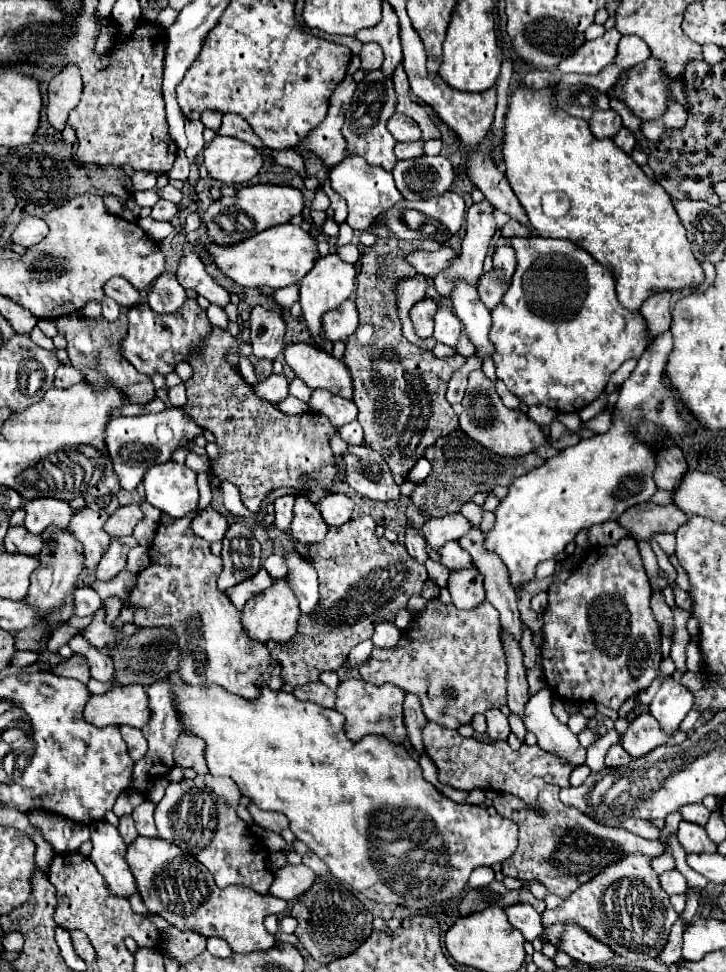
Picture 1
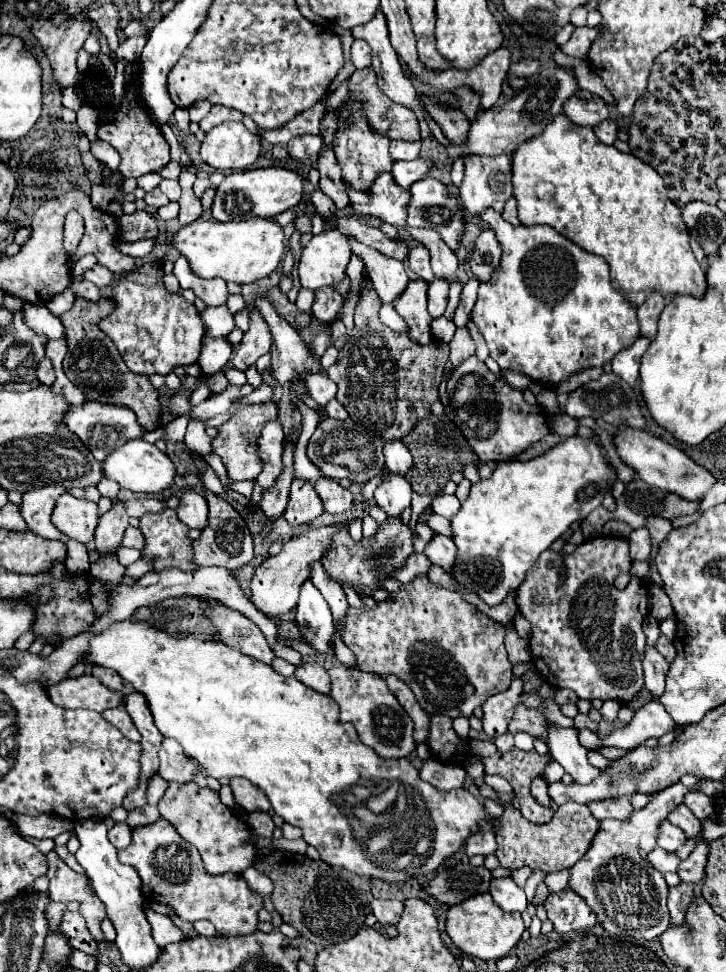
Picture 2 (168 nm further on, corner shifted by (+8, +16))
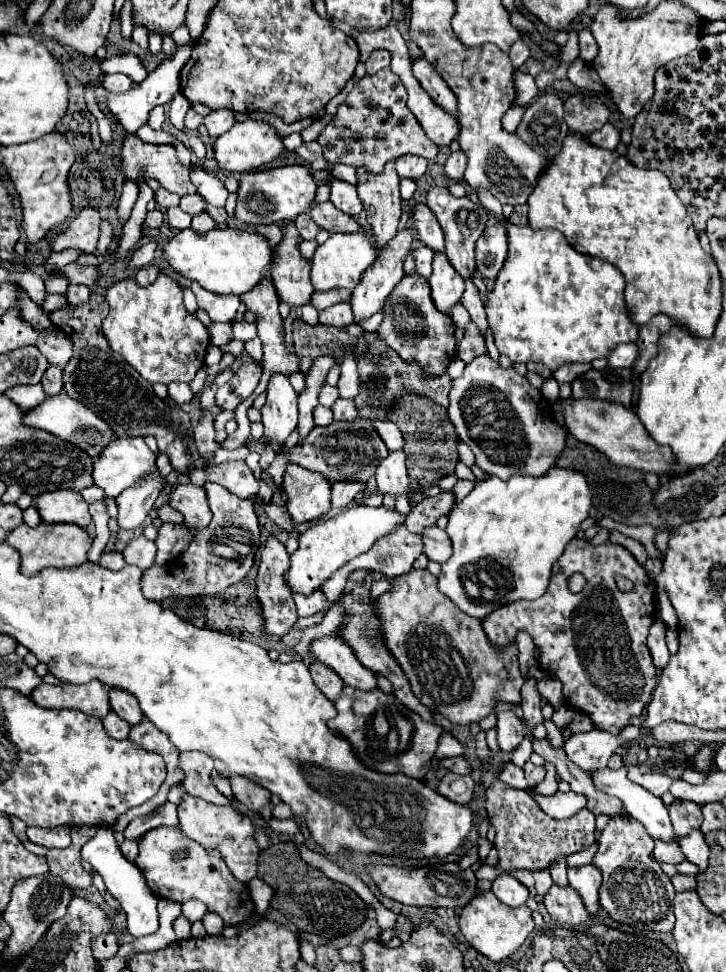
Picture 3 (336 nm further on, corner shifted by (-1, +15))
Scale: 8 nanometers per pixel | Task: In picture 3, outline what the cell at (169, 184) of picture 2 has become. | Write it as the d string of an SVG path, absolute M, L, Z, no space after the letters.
M185 195L185 197L181 197L181 205L179 205L185 213L189 213L189 215L201 215L201 213L205 213L207 211L207 203L203 201L203 197L201 195Z

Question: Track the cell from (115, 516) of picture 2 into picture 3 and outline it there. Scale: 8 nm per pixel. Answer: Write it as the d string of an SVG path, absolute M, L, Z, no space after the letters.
M159 471L149 473L149 477L141 477L139 485L131 485L121 493L115 503L119 509L119 527L121 531L133 531L141 523L145 523L155 499L159 497L159 491L163 489L163 477Z

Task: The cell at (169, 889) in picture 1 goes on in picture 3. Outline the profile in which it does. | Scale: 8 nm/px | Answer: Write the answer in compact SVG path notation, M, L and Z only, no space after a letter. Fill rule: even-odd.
M157 827L145 833L139 839L139 857L135 865L141 869L141 873L147 879L147 885L157 897L179 903L185 903L189 899L199 899L207 903L211 911L219 913L227 927L249 919L255 911L247 885L231 875L217 849L201 847L199 843L183 835L179 827ZM245 901L249 901L249 907L243 907Z

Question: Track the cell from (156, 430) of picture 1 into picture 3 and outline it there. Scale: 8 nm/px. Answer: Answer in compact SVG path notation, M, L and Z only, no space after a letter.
M65 391L59 393L57 397L45 397L45 401L41 405L27 409L21 421L25 427L47 431L49 435L55 435L61 441L67 441L67 443L79 447L89 457L97 457L101 453L101 449L113 441L113 431L109 429L109 425L101 417L97 417L91 409L87 409L83 403L73 401Z

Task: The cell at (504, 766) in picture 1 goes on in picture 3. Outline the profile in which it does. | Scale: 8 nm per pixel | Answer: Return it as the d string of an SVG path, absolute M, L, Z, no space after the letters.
M525 763L525 779L529 783L529 787L537 787L543 779L545 779L545 769L543 767L535 767L533 763Z

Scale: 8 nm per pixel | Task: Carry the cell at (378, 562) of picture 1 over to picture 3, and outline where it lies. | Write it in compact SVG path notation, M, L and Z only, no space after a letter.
M451 491L449 493L439 493L435 497L419 501L417 505L411 507L411 513L407 515L405 527L413 533L421 533L425 527L435 525L435 521L441 515L447 515L449 509L453 507L453 503L455 503L455 495Z

